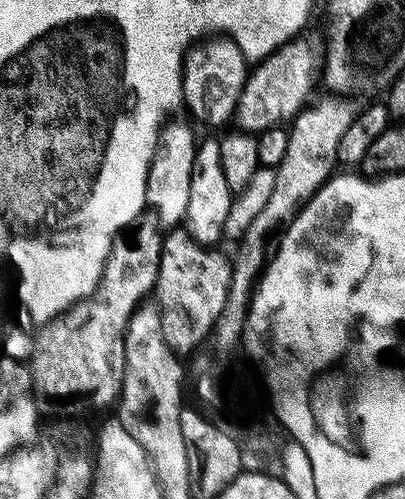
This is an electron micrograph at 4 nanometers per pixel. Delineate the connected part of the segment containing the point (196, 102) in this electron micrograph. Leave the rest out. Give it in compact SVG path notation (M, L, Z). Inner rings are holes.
M212 38L189 48L184 58L182 104L192 111L191 119L201 120L204 124L224 124L227 120L229 123L236 115L238 98L248 81L249 71L242 50L238 50L233 40Z

